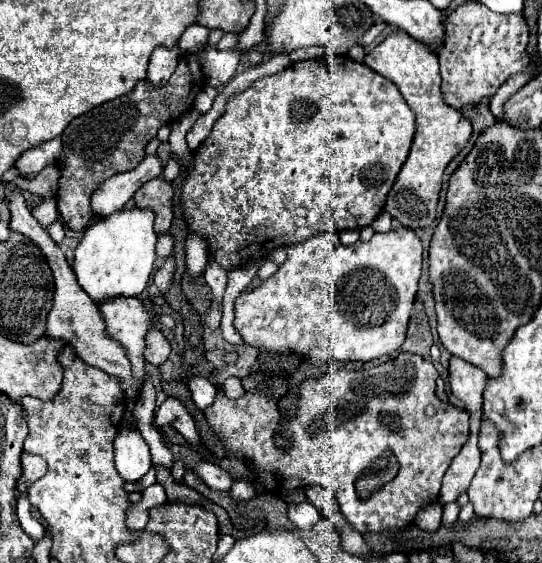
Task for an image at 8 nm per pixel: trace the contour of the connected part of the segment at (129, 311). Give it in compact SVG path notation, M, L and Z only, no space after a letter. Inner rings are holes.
M138 298L108 300L108 304L100 304L100 310L106 320L106 332L128 350L136 376L144 376L142 350L148 330L154 328L154 316Z

